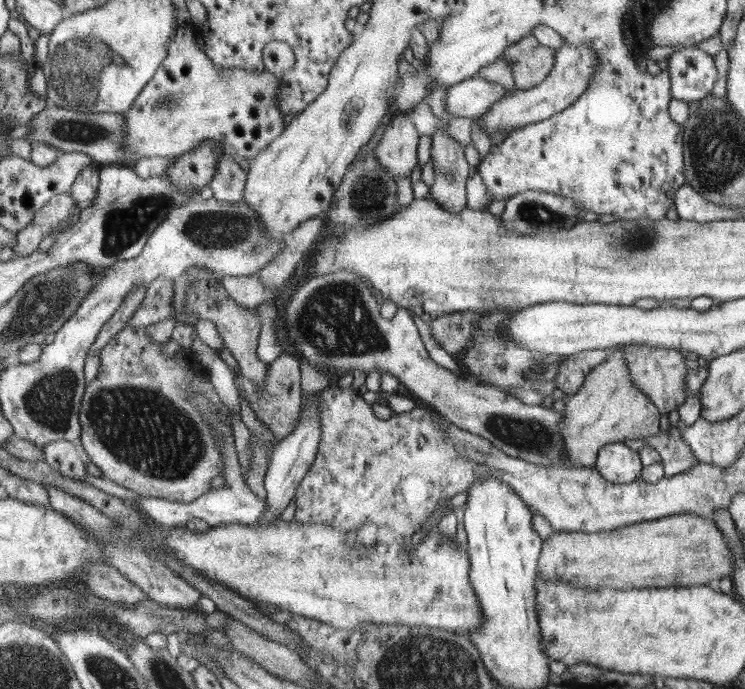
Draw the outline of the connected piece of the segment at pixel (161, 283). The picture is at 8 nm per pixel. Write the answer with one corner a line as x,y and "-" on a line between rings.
158,276
146,289
145,298
134,314
126,321
125,326
145,328
149,324
162,322
172,313
176,313
172,306
173,280

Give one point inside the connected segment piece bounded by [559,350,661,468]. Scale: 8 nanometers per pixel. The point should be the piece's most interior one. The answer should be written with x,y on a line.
609,408

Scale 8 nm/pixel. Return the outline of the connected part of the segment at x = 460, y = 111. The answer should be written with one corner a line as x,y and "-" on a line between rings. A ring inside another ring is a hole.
474,76
448,87
446,112
454,117
476,119
506,94
508,90
502,84

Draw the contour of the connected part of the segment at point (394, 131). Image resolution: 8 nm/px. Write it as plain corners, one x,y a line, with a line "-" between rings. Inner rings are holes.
400,114
393,117
393,122
386,128
382,141
373,151
373,156
381,168
390,174
392,179
409,176
417,166
416,148
418,148
419,130
407,115

